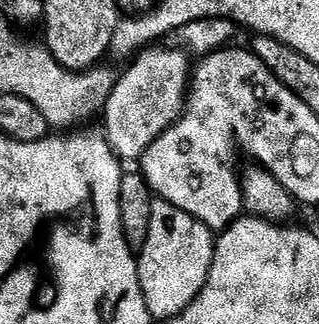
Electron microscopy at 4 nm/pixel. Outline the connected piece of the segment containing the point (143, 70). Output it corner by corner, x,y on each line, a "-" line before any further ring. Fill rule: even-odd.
164,47
143,50
131,62
133,65
117,76
108,104
102,110
103,136
107,137
110,147
124,163
139,162
150,143
163,135
186,108
186,98
190,93
189,54
176,47
160,48

